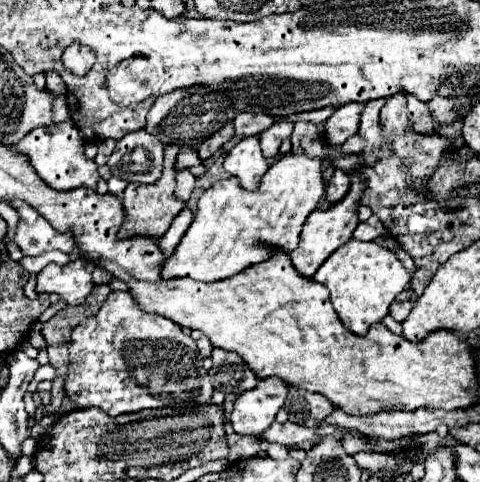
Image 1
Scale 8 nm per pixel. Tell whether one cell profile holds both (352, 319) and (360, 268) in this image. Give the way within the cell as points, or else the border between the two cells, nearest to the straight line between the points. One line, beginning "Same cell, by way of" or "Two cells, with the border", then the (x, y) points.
Same cell, by way of (360, 294)

